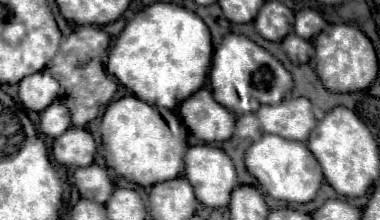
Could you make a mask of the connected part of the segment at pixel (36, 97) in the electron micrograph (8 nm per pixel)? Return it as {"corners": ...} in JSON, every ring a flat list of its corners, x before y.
{"corners":[[42,70,20,80,18,98,28,110,42,112,58,96,58,90,60,90,60,84,50,76,48,70]]}

